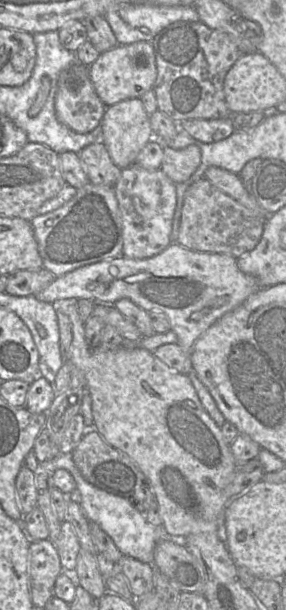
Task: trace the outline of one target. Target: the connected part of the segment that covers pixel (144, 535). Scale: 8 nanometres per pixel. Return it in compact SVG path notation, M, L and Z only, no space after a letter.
M72 452L59 453L51 459L39 462L35 473L54 472L57 469L66 469L71 473L77 485L80 506L84 514L89 521L97 523L111 537L122 555L130 556L143 563L153 564L154 550L158 542L168 540L185 546L187 537L169 535L162 525L156 527L148 523L144 513L138 511L127 499L108 493L87 482L74 463Z

